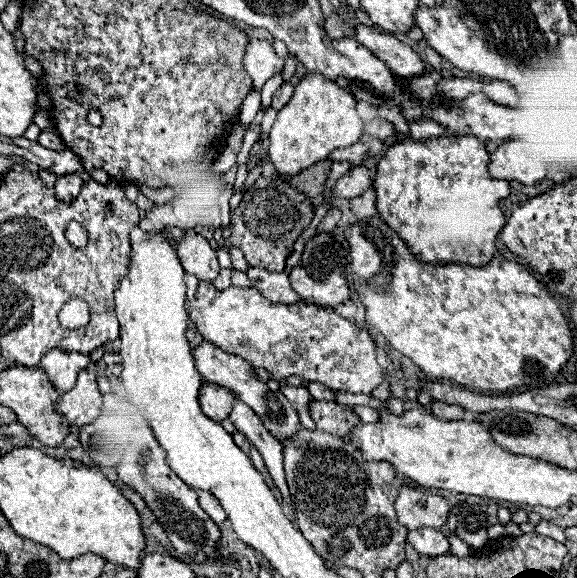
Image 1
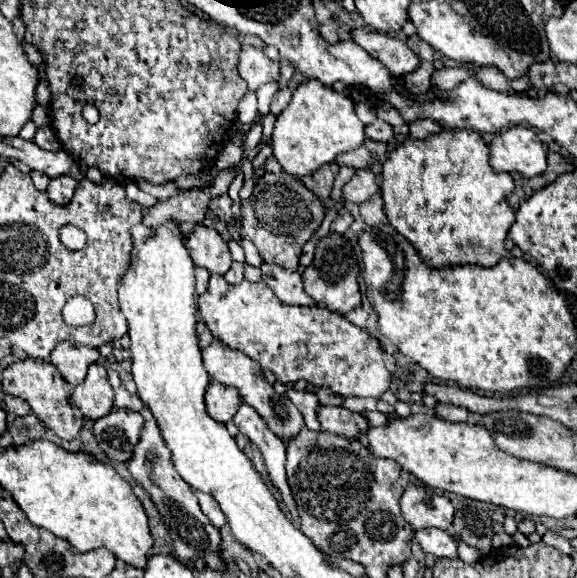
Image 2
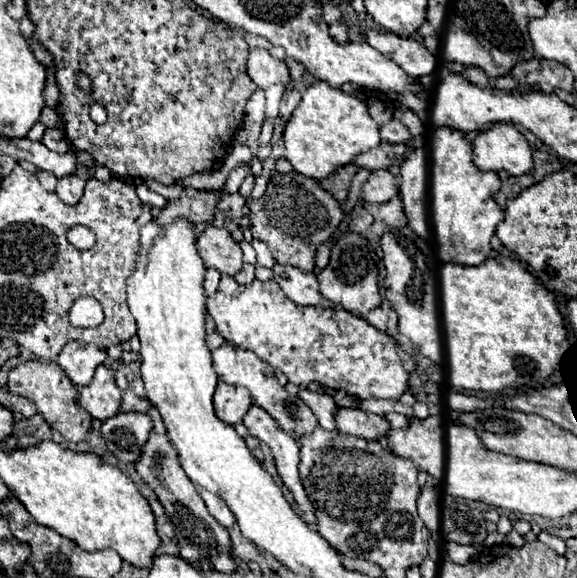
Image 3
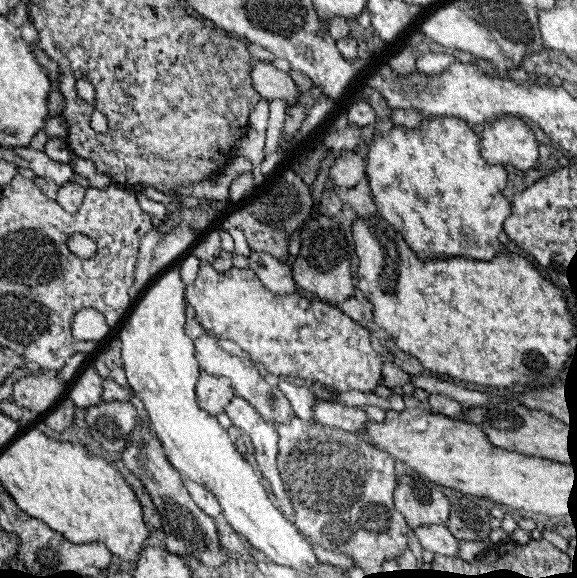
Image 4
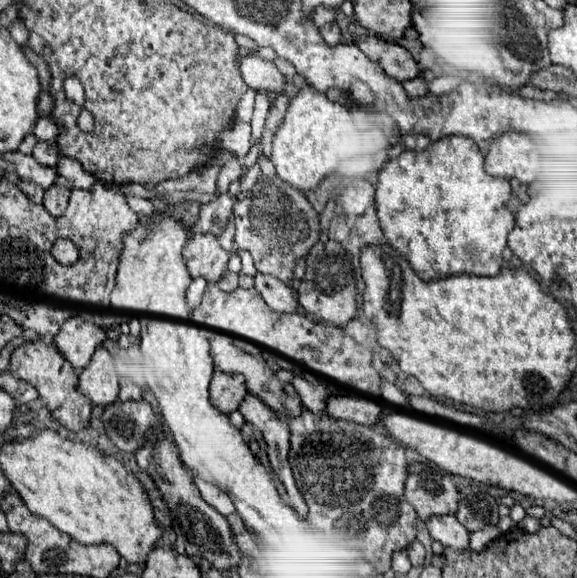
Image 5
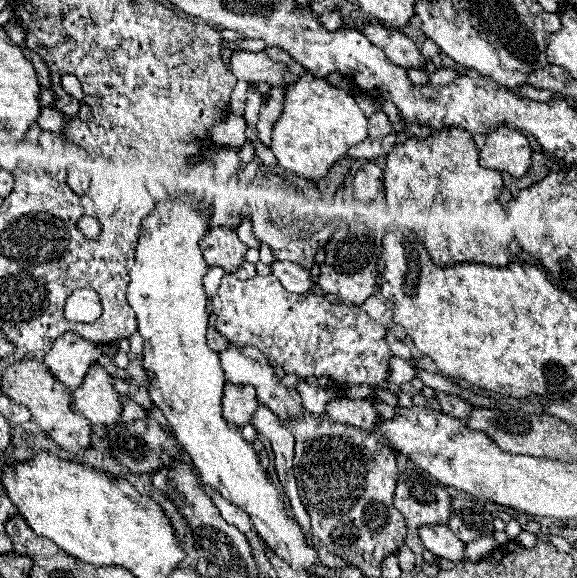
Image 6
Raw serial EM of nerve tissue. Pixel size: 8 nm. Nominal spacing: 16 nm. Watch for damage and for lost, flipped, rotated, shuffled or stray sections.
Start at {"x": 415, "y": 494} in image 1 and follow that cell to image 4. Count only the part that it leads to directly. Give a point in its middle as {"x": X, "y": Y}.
{"x": 434, "y": 509}

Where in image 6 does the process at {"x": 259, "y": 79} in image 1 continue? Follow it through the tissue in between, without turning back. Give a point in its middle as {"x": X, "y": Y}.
{"x": 254, "y": 67}

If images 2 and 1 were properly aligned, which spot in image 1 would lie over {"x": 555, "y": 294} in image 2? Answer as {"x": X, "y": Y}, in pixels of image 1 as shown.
{"x": 548, "y": 297}

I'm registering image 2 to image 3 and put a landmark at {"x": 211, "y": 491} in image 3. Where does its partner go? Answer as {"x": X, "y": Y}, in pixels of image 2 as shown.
{"x": 204, "y": 490}

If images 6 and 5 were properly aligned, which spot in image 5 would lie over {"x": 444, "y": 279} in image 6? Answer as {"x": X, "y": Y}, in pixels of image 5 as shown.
{"x": 429, "y": 293}

